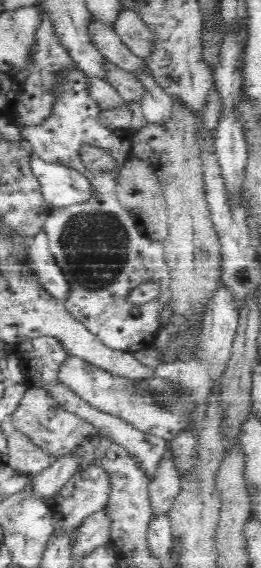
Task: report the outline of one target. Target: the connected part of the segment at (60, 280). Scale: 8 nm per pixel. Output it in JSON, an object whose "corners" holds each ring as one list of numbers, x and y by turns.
{"corners":[[44,228,31,241,28,247,30,261,34,265,36,274,48,292,65,300,67,284,63,272,57,267,48,246,48,235]]}

